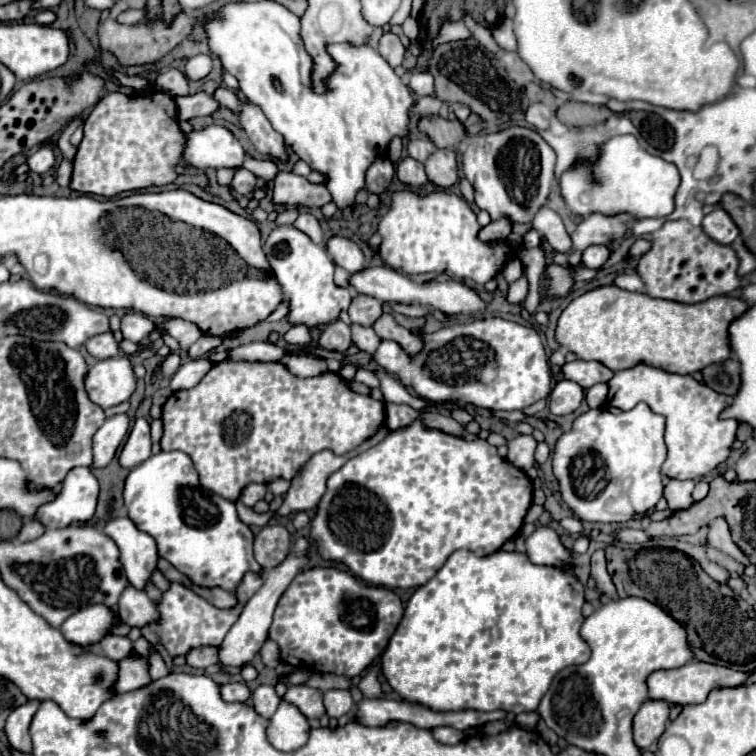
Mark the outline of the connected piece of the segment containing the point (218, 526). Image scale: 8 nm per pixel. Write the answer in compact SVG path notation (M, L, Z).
M161 451L151 455L143 463L139 463L125 479L123 491L125 507L129 517L141 527L145 533L153 535L159 547L159 555L173 563L181 573L185 573L193 583L201 583L203 587L225 587L225 591L235 591L237 583L245 575L245 571L263 573L259 563L253 557L253 533L251 529L237 517L235 505L231 501L223 501L221 497L207 491L197 477L197 471L191 459L183 451Z

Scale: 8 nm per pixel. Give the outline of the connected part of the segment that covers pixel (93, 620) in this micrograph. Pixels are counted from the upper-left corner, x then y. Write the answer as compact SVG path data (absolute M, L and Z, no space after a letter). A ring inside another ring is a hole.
M105 605L85 607L73 613L69 619L63 621L59 631L65 635L67 641L77 643L81 647L97 645L105 633L109 633L113 625L113 611Z

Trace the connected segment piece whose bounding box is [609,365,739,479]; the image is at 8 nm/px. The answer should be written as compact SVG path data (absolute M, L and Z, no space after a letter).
M647 365L617 371L609 381L609 405L629 411L639 401L645 401L653 413L667 417L665 443L669 453L661 469L667 477L697 479L713 471L729 457L739 423L735 419L719 419L719 413L729 403L733 403L731 397L717 395L713 389L695 381L691 375L675 375Z

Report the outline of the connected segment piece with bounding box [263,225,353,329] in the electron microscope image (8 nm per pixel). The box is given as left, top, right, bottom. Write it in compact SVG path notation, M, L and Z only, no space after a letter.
M293 225L277 227L263 245L263 251L267 255L267 261L273 269L277 283L283 289L283 299L289 301L289 313L287 313L289 323L305 325L311 329L337 321L339 313L347 311L353 299L351 289L335 285L333 281L335 263L329 259L327 251L315 245L305 233L297 231Z

